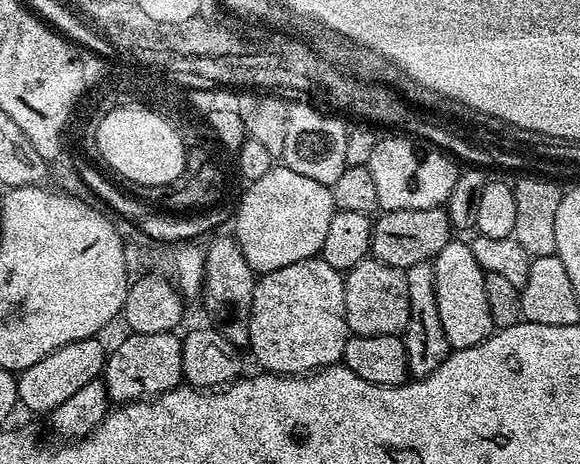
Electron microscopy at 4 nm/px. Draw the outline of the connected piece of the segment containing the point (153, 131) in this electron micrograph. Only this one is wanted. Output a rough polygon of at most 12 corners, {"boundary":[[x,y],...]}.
{"boundary":[[116,110],[103,165],[139,186],[182,172],[182,134],[158,116]]}

